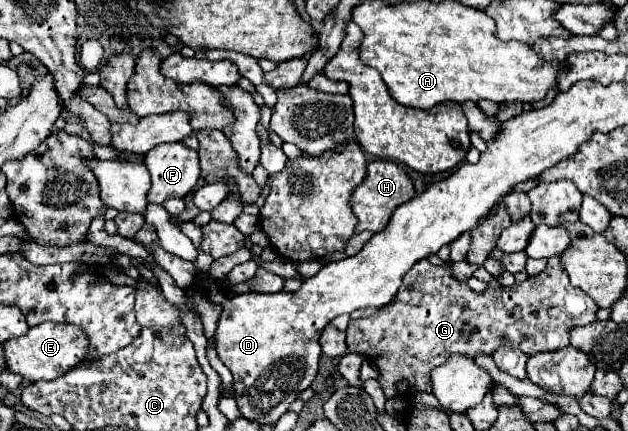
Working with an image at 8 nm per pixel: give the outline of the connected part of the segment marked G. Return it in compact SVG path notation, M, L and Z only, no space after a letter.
M554 256L548 260L548 266L536 274L528 276L526 282L514 284L510 288L486 288L484 292L474 292L466 282L458 282L450 268L434 266L428 260L418 262L410 274L404 276L402 286L396 294L396 302L384 306L376 314L360 320L350 320L346 328L346 344L350 352L364 352L378 368L380 386L386 398L396 396L400 382L406 382L412 392L432 392L430 372L446 362L454 352L480 352L492 354L500 346L518 348L528 356L538 352L554 352L570 344L570 330L576 326L586 326L596 320L598 304L576 286L570 284L566 270L560 264L560 258Z

